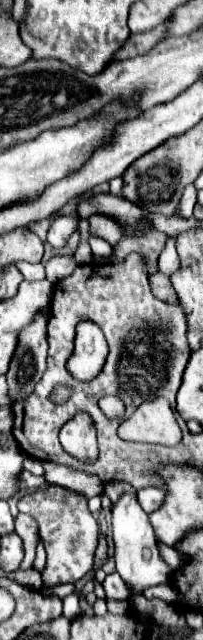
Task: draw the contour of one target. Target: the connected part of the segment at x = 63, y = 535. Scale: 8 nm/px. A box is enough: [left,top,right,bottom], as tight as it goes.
[18,484,98,586]

